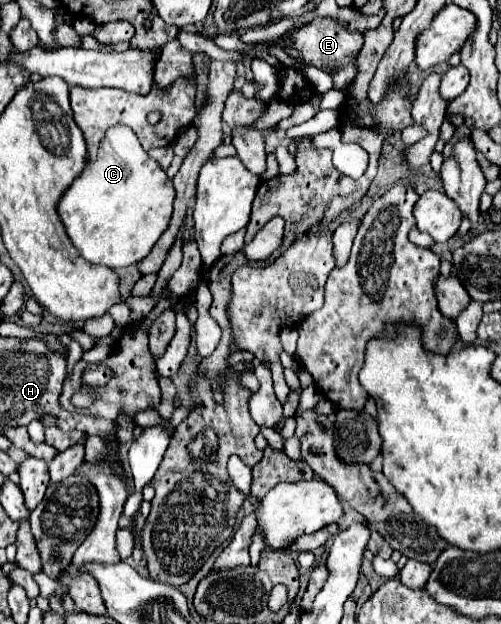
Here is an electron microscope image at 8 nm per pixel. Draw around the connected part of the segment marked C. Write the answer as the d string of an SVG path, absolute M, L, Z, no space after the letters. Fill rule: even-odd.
M111 126L99 144L97 158L59 198L57 212L73 246L87 262L121 268L137 264L151 252L169 224L173 198L173 182L141 148L135 132L127 126Z

